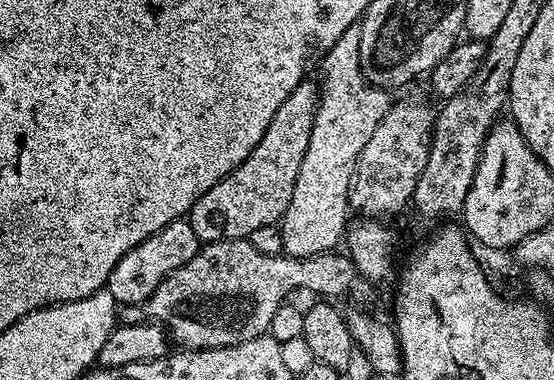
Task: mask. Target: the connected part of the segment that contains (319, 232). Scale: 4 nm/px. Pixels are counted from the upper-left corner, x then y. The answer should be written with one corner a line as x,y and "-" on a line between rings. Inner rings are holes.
355,26
344,30
344,34
340,34
340,38
336,38
336,46
332,46
332,50
328,50
328,54
322,60
320,65
322,71
322,80
320,79
320,91
318,93
318,109
316,110
316,122
312,122
312,138
308,138
308,150
304,150
304,162
300,162
300,174
296,174
296,190
292,190
292,202
288,202
288,210
282,216
280,227
282,229
282,237
284,238
283,253
296,258
308,258
309,256
322,256
324,253
337,249
338,243
343,243
344,237
348,232
348,223
346,224
346,215
351,215
350,206
350,190
354,183
354,172
357,169
357,162
360,158
361,151
367,145
373,131
380,126
381,119
388,114
388,110
392,103
392,96
385,88
380,88
376,84
371,84
369,80
364,78
362,67
360,66
360,27

